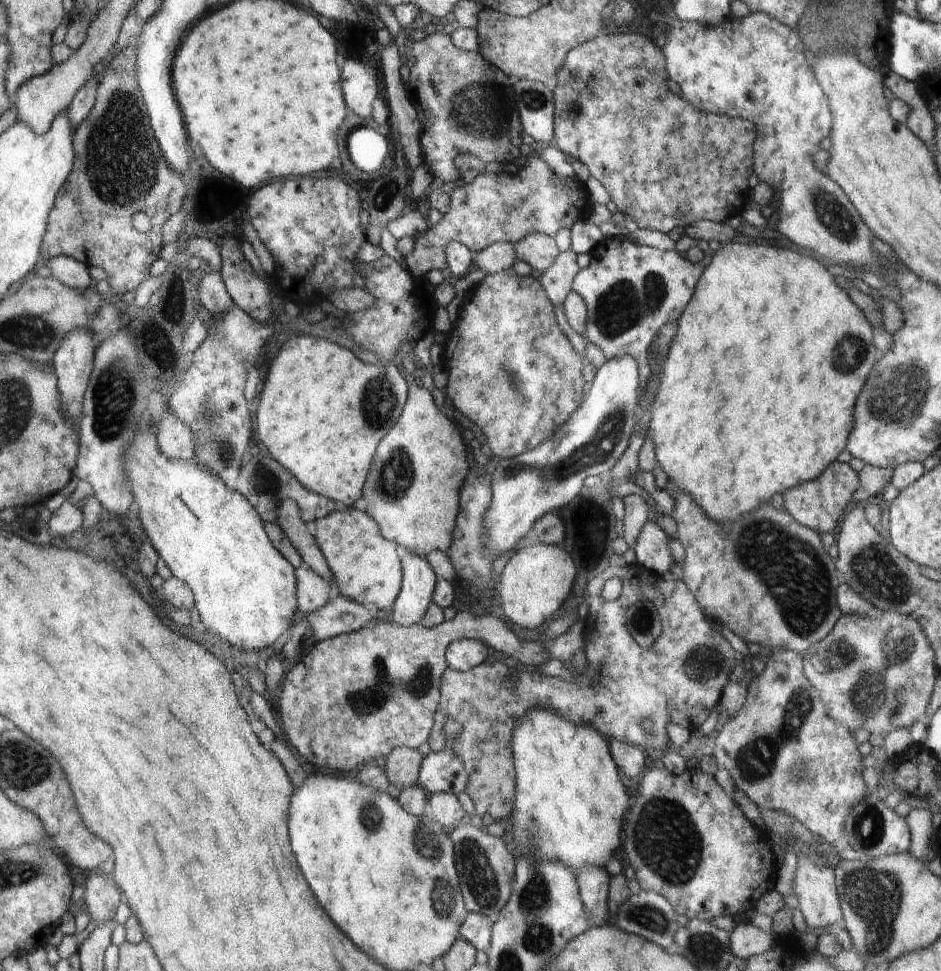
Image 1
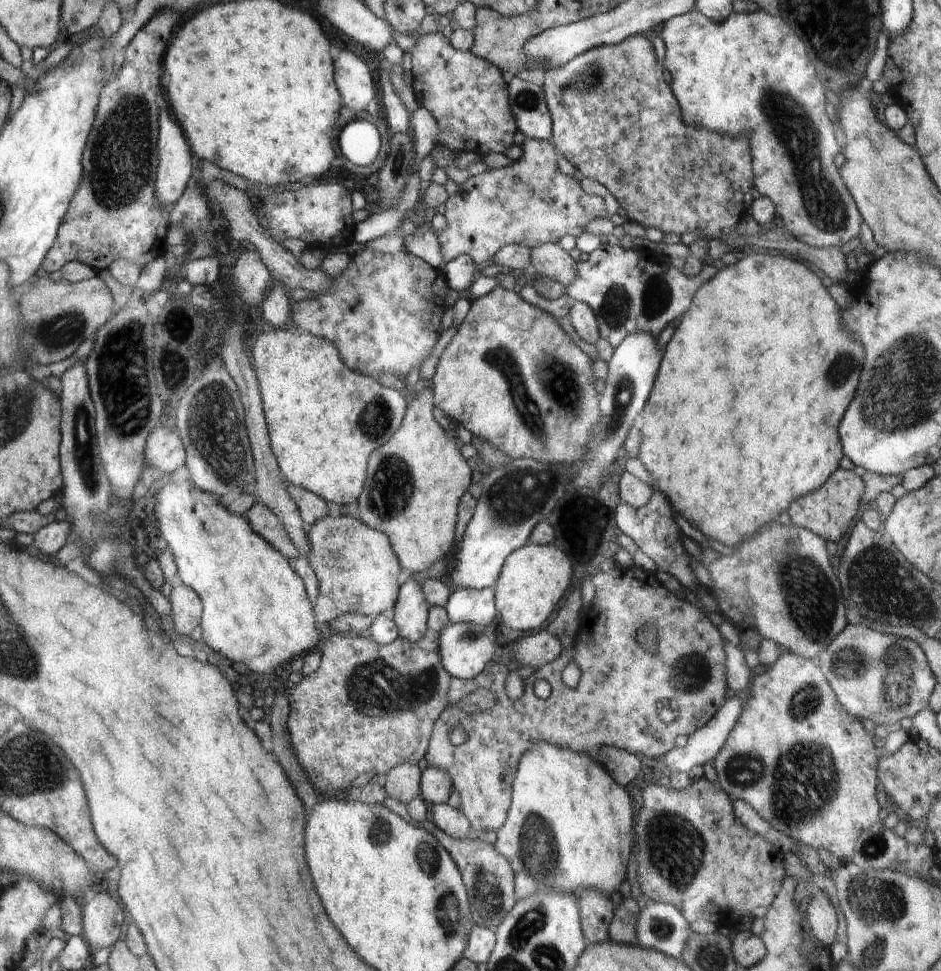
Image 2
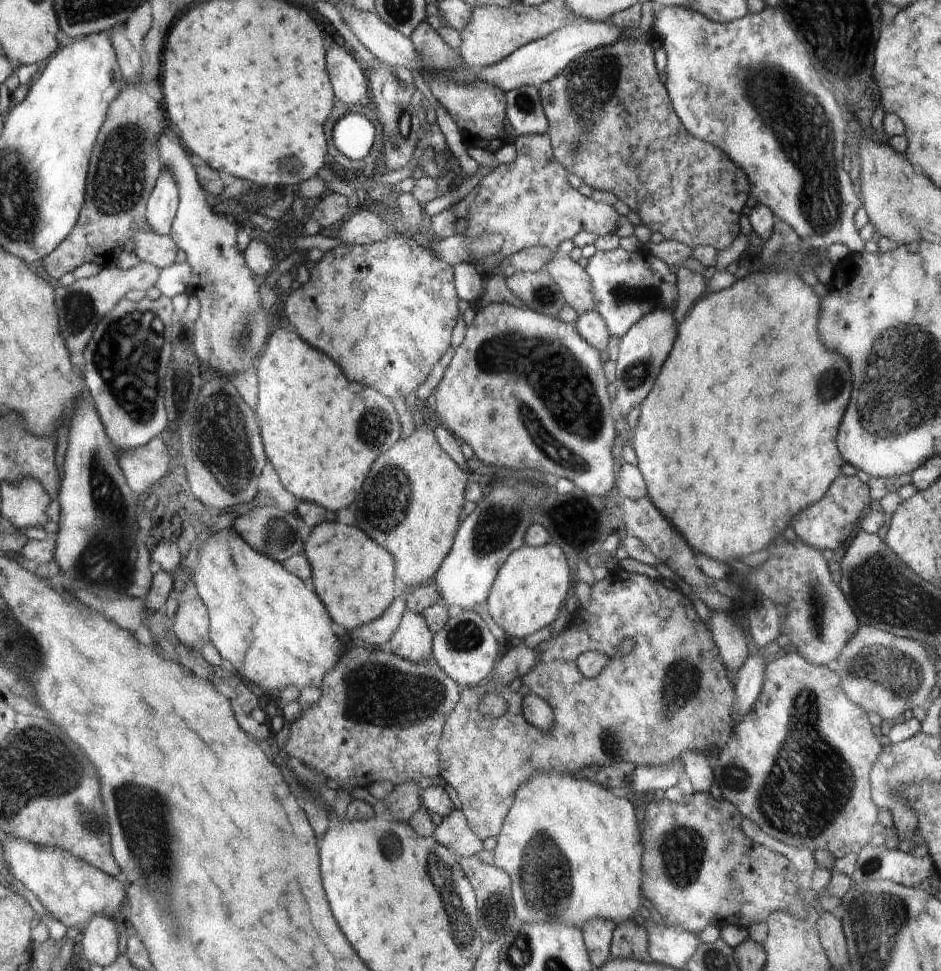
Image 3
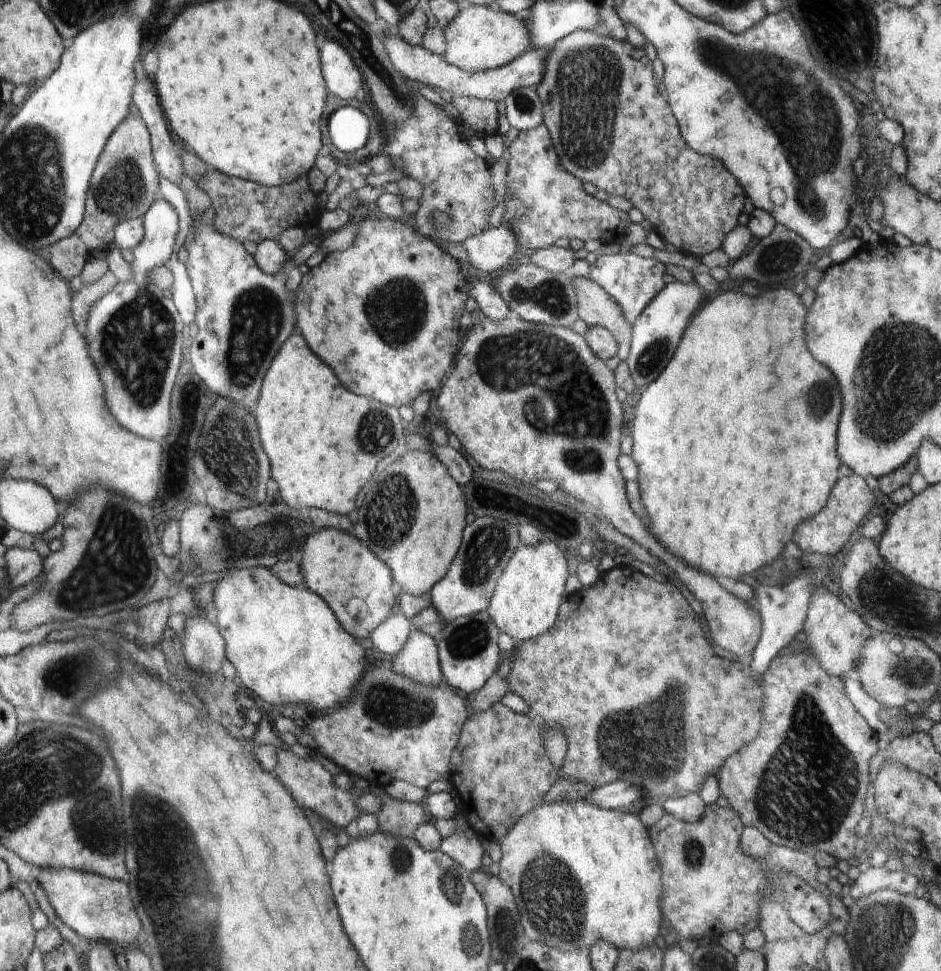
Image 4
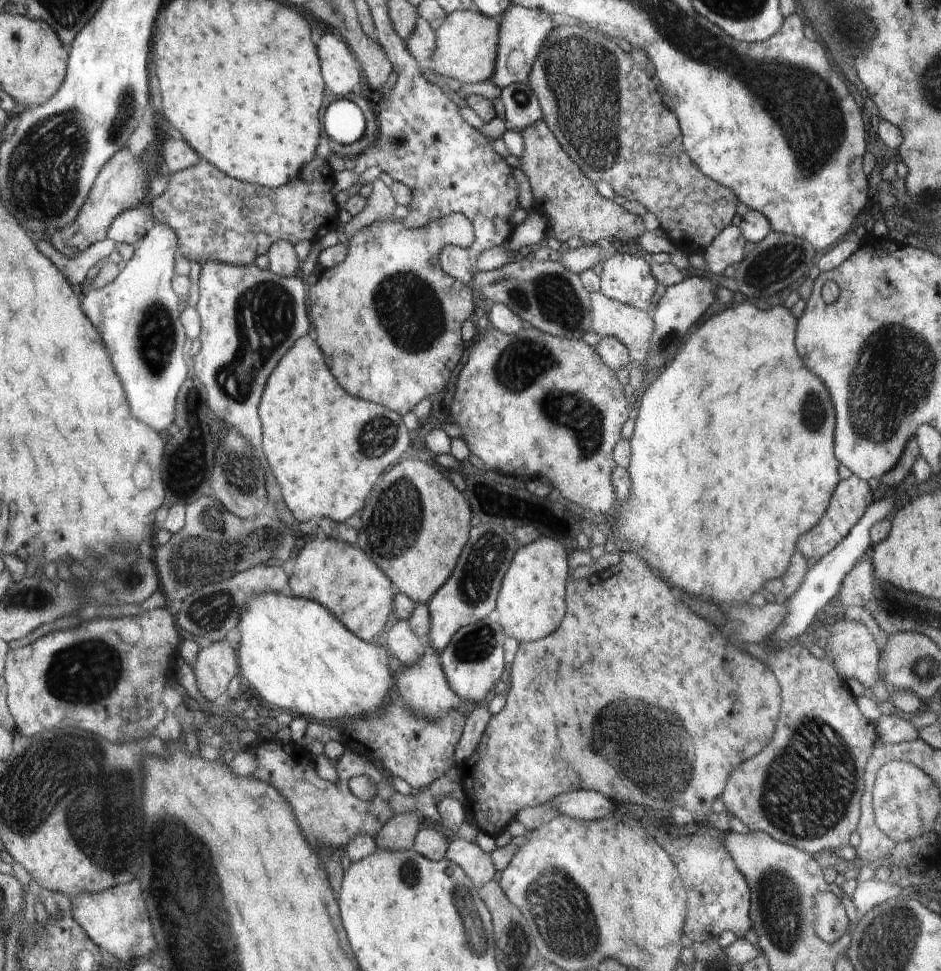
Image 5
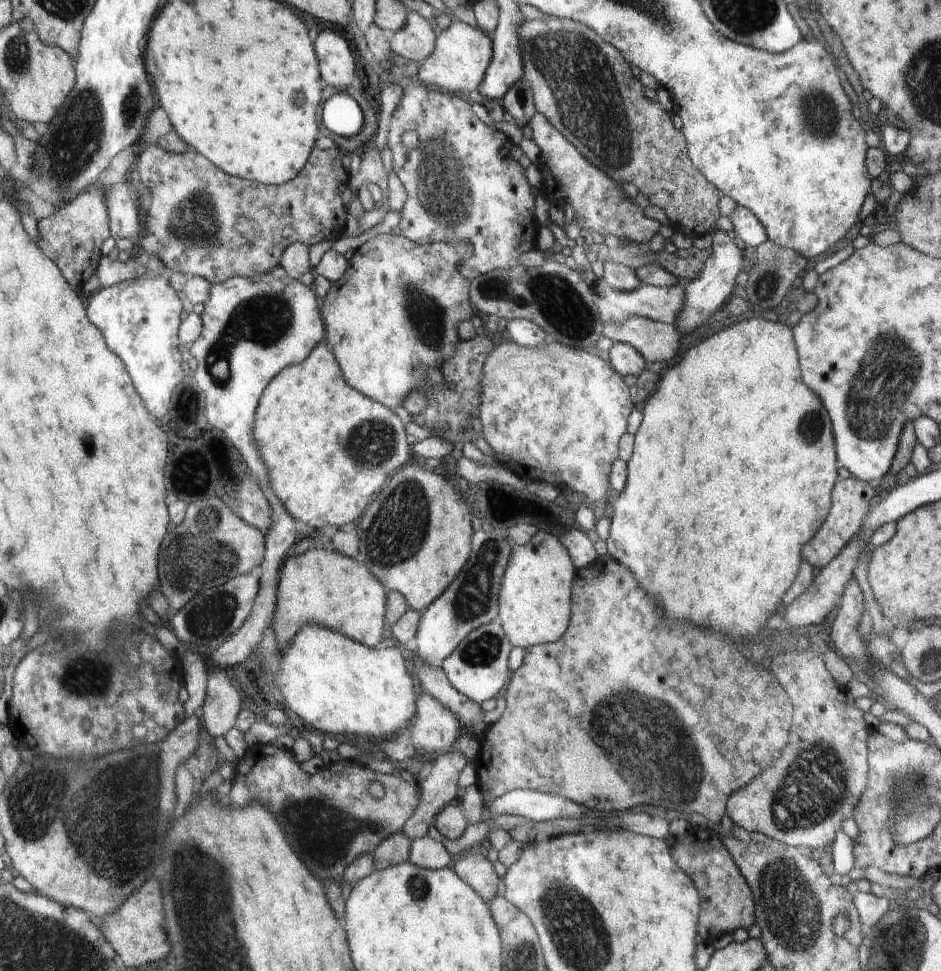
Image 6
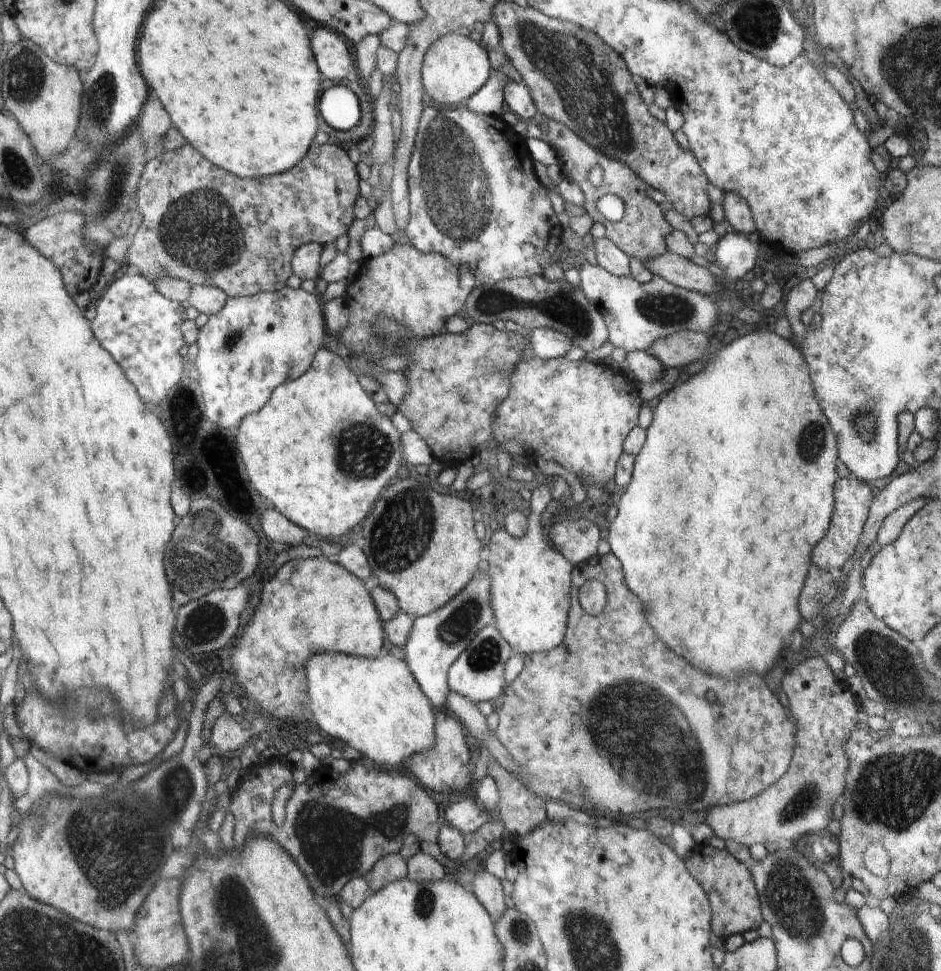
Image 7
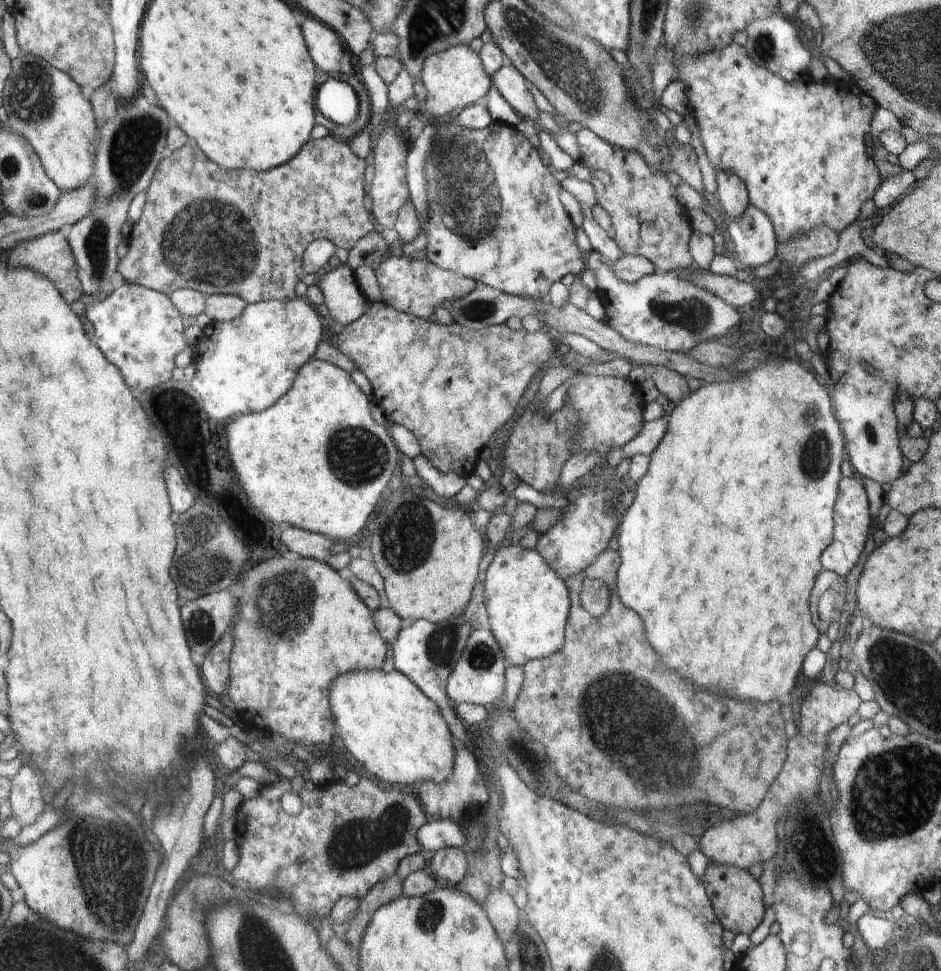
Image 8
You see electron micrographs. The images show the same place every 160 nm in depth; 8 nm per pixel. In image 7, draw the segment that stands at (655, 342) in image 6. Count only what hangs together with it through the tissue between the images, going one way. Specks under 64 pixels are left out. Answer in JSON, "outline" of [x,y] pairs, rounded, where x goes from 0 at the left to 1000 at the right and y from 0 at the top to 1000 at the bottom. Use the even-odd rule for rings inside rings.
{"outline":[[[723,341],[700,349],[693,358],[693,365],[705,373],[708,380],[729,378],[752,365],[752,348],[743,342]]]}

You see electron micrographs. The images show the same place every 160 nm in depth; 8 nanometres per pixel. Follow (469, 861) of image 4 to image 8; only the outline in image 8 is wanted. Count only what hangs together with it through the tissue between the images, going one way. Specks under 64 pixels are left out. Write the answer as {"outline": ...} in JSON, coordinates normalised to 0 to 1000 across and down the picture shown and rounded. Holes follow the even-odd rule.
{"outline":[[[535,913],[523,916],[513,933],[519,947],[536,970],[545,966],[553,947],[552,935],[544,924]]]}

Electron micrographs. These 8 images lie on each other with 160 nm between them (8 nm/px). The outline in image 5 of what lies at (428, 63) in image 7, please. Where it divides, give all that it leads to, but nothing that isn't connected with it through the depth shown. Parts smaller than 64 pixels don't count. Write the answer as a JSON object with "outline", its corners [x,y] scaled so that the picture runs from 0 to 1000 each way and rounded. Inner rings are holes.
{"outline":[[[485,11],[472,16],[471,25],[462,33],[463,51],[459,57],[461,68],[457,76],[463,81],[475,79],[494,87],[508,87],[521,82],[527,70],[528,51],[531,49],[529,21],[504,11]]]}

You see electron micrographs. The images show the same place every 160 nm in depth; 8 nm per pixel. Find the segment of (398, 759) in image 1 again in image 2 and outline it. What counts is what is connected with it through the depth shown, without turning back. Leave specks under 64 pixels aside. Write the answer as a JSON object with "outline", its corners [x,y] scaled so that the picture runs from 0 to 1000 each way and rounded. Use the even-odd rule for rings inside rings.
{"outline":[[[434,784],[420,790],[410,798],[410,818],[431,829],[446,820],[448,790],[450,788],[439,788]]]}

